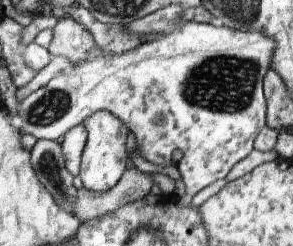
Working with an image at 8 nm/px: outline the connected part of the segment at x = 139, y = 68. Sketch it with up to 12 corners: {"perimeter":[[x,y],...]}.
{"perimeter":[[184,22],[55,75],[16,125],[110,111],[180,207],[266,126],[275,40]]}

